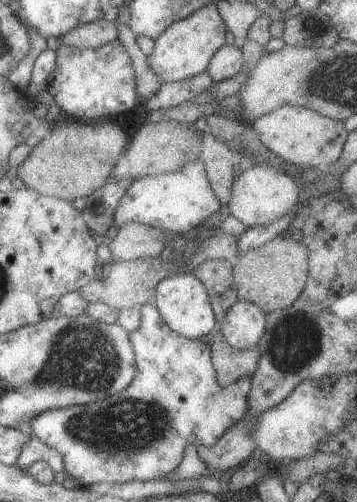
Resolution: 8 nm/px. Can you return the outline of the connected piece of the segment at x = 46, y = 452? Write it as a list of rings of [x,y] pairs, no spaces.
[[[35,437],[24,443],[17,465],[29,469],[37,461],[46,461],[55,471],[66,471],[66,463],[62,453],[47,445],[41,438]]]

